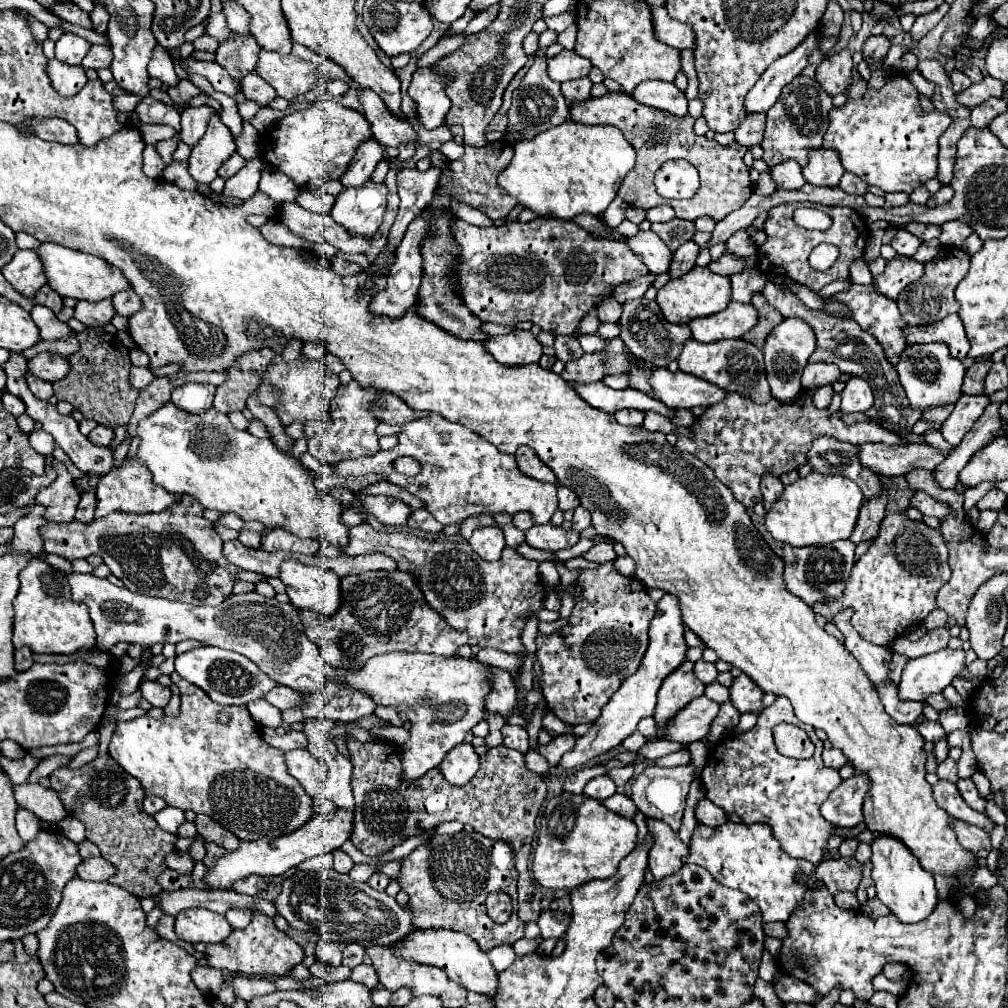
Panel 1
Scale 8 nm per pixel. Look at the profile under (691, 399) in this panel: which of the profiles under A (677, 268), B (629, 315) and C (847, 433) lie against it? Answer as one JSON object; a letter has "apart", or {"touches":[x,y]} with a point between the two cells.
{"A":"apart","B":{"touches":[659,367]},"C":{"touches":[718,402]}}

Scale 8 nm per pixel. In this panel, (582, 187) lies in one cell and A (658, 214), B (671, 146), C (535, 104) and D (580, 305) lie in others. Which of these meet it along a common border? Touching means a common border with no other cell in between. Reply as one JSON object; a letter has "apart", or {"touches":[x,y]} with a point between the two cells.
{"A":"apart","B":{"touches":[623,136]},"C":{"touches":[545,130]},"D":{"touches":[554,217]}}

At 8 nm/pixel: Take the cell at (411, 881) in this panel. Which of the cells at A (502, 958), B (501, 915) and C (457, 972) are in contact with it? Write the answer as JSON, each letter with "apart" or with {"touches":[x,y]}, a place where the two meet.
{"A":{"touches":[499,945]},"B":{"touches":[485,906]},"C":{"touches":[455,930]}}

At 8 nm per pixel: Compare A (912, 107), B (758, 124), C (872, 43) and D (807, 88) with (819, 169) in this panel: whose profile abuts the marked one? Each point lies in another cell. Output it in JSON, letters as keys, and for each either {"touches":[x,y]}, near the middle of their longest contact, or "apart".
{"A":{"touches":[836,153]},"B":"apart","C":"apart","D":{"touches":[810,153]}}

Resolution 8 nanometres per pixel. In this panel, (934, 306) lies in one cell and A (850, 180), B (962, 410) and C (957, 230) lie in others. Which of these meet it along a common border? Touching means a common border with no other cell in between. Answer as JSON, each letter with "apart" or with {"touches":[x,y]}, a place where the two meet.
{"A":"apart","B":"apart","C":{"touches":[952,246]}}

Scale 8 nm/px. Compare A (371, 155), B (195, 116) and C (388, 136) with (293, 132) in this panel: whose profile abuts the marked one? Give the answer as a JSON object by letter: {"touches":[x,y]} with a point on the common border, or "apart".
{"A":{"touches":[353,155]},"B":"apart","C":{"touches":[369,125]}}

